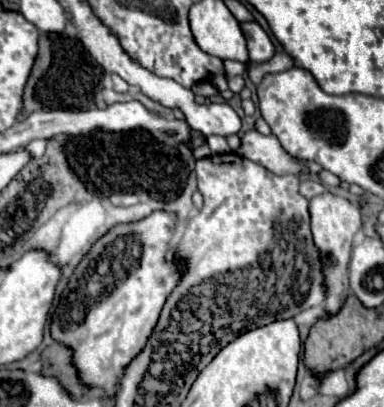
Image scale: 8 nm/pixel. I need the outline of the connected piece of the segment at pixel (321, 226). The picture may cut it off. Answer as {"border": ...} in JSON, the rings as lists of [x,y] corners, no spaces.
{"border":[[[321,193],[311,199],[309,205],[311,211],[311,231],[313,239],[321,251],[321,257],[325,259],[325,283],[329,287],[329,299],[325,305],[327,315],[335,315],[347,297],[347,267],[349,267],[349,257],[351,257],[351,245],[355,233],[361,229],[361,209],[359,205],[351,203],[347,197],[335,195],[335,193]]]}

